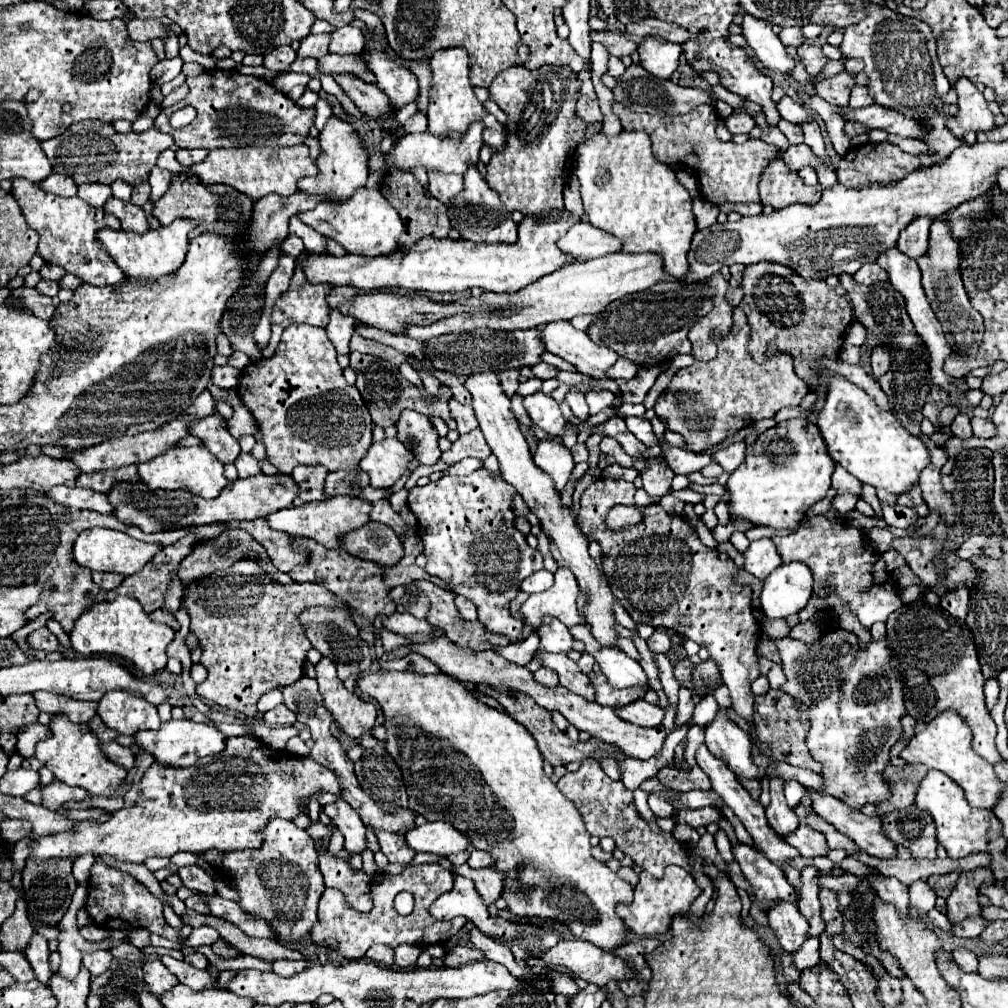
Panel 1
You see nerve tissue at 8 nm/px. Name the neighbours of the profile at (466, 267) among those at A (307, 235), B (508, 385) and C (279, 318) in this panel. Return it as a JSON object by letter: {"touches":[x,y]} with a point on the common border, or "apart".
{"A":{"touches":[317,253]},"B":"apart","C":{"touches":[310,281]}}

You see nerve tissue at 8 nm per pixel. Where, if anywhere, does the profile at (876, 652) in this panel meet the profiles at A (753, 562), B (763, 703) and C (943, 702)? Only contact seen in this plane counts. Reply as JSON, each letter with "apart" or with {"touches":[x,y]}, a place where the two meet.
{"A":"apart","B":{"touches":[808,727]},"C":{"touches":[897,673]}}

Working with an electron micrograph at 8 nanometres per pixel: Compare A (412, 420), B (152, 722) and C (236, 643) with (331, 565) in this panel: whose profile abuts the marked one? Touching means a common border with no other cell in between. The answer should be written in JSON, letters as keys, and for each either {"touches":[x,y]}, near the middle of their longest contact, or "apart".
{"A":"apart","B":"apart","C":{"touches":[325,589]}}

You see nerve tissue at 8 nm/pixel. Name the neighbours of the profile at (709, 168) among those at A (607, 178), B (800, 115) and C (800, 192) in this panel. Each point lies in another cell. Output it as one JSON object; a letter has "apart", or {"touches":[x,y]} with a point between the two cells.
{"A":{"touches":[651,147]},"B":"apart","C":{"touches":[760,179]}}

